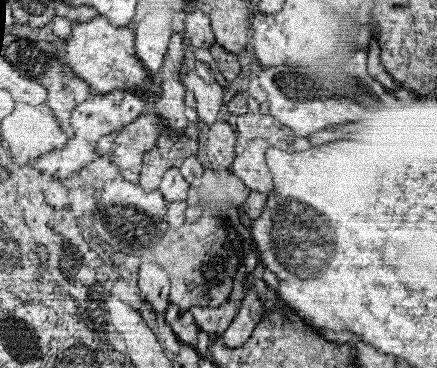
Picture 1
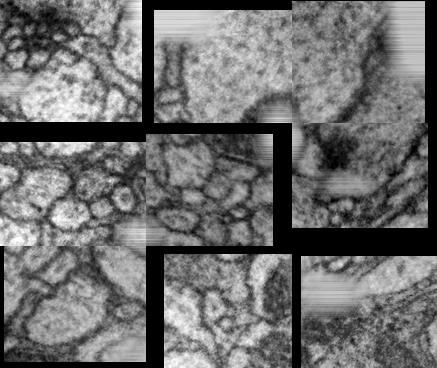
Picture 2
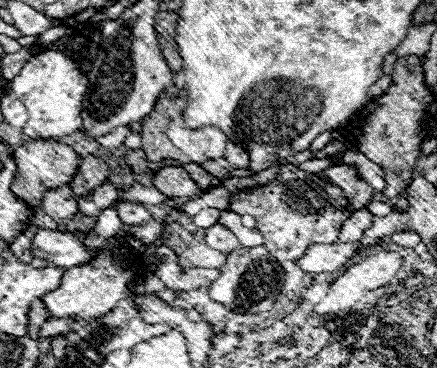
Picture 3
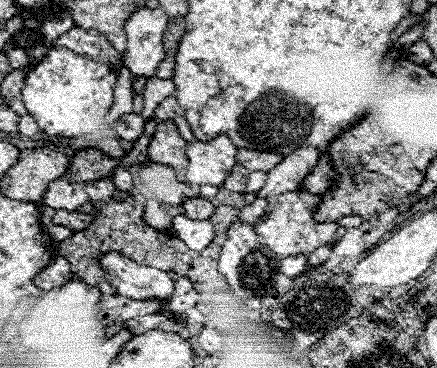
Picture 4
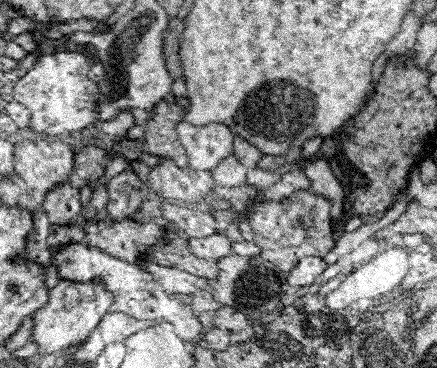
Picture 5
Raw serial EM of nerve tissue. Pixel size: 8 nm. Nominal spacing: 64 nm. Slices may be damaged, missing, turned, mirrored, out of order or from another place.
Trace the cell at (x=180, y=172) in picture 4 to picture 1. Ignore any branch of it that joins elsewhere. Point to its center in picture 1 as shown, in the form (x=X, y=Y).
(x=251, y=125)

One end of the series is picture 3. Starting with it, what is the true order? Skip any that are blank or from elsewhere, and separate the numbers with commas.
3, 1, 5, 2, 4

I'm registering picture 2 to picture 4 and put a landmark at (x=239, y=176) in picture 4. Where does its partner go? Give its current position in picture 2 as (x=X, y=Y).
(x=222, y=186)

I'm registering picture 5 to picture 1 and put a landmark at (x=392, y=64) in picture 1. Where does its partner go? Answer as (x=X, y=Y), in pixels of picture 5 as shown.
(x=106, y=3)

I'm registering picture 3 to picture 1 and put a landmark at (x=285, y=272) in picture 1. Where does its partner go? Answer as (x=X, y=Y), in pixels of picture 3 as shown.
(x=310, y=132)

